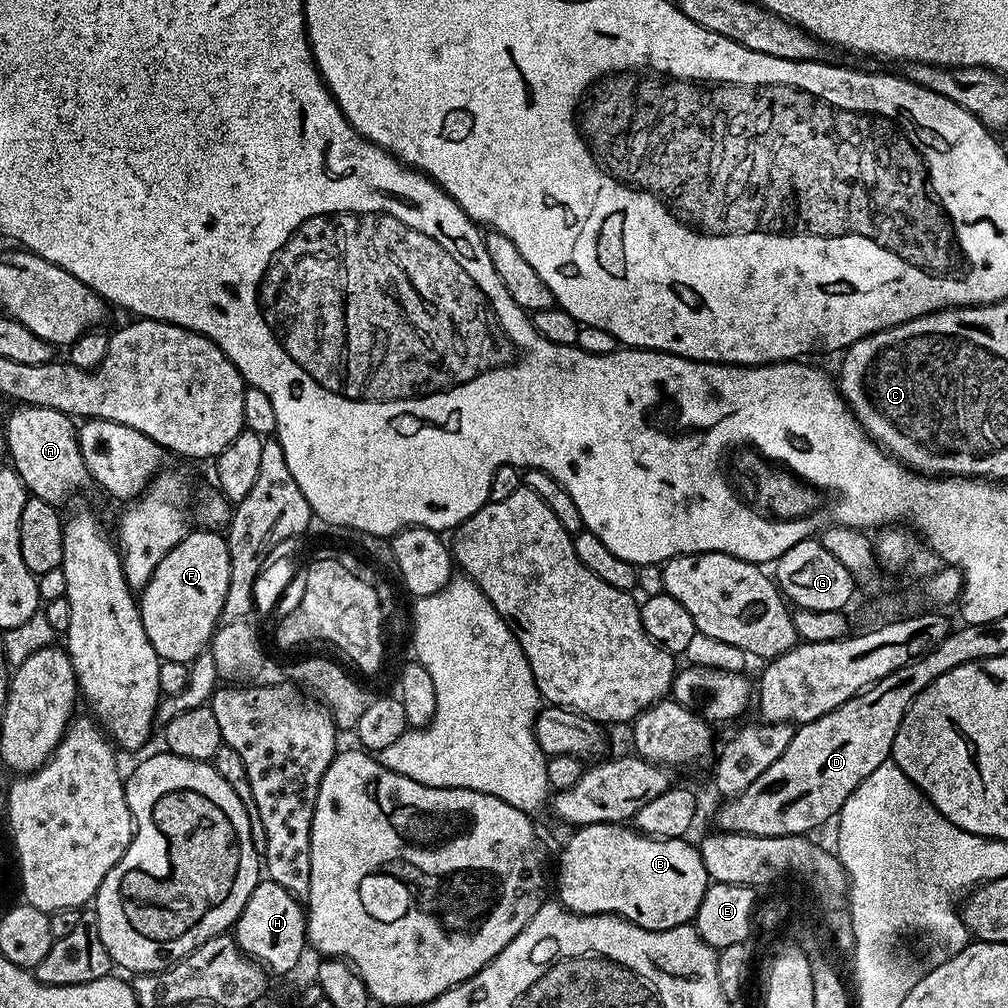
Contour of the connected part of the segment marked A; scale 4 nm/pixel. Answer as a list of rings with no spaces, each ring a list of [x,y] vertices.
[[[38,405],[16,406],[8,416],[8,425],[3,425],[6,434],[11,467],[20,475],[29,493],[46,502],[59,505],[60,500],[75,494],[79,488],[90,484],[86,462],[82,458],[80,438],[73,417],[65,412],[50,410]]]

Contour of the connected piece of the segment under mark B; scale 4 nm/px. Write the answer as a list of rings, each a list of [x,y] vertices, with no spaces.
[[[585,824],[577,827],[573,832],[576,833],[569,838],[568,845],[565,846],[564,853],[560,856],[560,873],[556,876],[556,888],[560,891],[559,903],[563,904],[568,911],[576,912],[580,916],[595,916],[597,914],[621,916],[623,920],[629,920],[631,924],[637,924],[646,930],[654,930],[655,932],[670,930],[674,926],[682,926],[695,921],[696,911],[710,883],[706,866],[703,865],[703,860],[700,857],[699,847],[695,843],[687,844],[689,841],[684,838],[674,840],[653,838],[637,832],[635,827],[625,826],[624,824]]]

